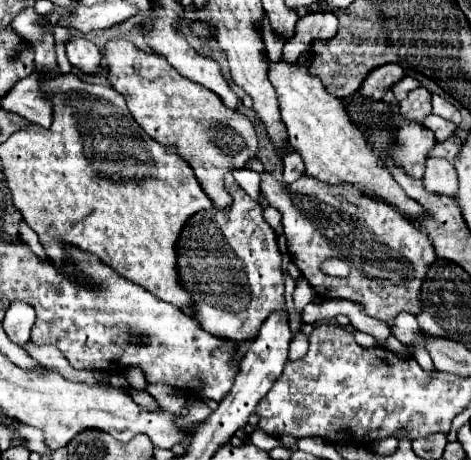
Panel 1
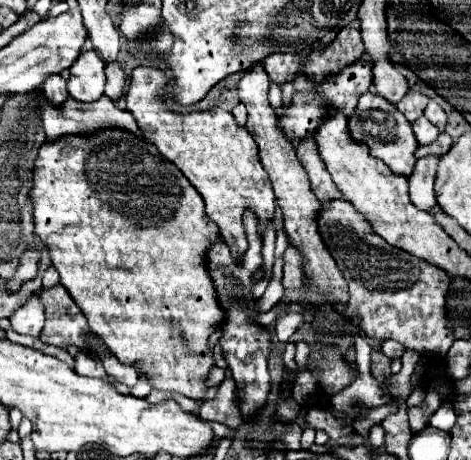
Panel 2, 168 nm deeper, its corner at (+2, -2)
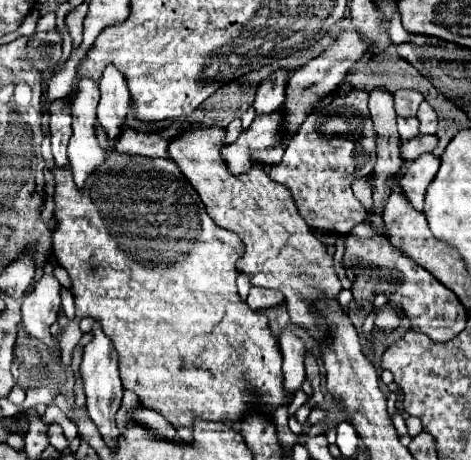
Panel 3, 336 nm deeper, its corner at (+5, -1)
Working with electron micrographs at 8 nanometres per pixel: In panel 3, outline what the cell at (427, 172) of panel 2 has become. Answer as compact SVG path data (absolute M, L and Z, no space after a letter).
M424 153L418 159L410 161L400 177L400 187L406 193L406 197L410 199L410 203L422 211L424 209L424 195L428 185L432 183L434 175L438 173L438 157L432 153Z

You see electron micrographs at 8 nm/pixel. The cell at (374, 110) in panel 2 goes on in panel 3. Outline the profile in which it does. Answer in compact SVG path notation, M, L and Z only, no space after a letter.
M352 89L344 99L334 99L330 105L318 107L288 141L282 161L268 169L272 181L290 189L310 229L346 235L368 215L350 189L350 177L368 175L376 159L376 153L372 153L376 149L374 123L370 115L360 115L360 105L368 105L368 91Z

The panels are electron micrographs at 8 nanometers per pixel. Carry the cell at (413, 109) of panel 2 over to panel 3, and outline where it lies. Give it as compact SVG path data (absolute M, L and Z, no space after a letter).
M400 89L394 93L394 103L396 103L396 113L400 117L414 117L418 111L418 105L424 101L424 97L418 91L412 89Z

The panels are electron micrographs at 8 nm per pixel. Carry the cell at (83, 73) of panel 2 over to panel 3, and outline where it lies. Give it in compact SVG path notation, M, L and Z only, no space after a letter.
M86 77L78 79L76 91L74 91L74 97L72 97L72 103L70 103L70 109L72 109L72 129L74 129L74 133L72 133L72 139L70 139L70 145L68 145L68 159L70 159L70 165L72 165L72 173L74 173L74 183L80 189L82 189L86 177L90 175L90 171L98 169L104 163L104 151L100 149L100 145L96 141L96 133L94 133L98 99L100 99L98 81L86 79Z

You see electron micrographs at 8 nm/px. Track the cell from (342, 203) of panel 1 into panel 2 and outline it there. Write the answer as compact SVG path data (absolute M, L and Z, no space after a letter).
M333 200L327 202L325 208L319 214L319 232L325 240L325 246L329 248L331 256L335 258L339 270L343 272L347 284L349 284L349 304L345 306L345 316L361 318L361 330L375 340L397 340L407 350L415 350L419 354L429 356L447 356L451 344L455 342L455 336L449 330L447 322L447 310L445 310L445 298L449 292L449 276L441 268L435 268L433 264L425 264L419 258L411 256L405 250L399 250L395 246L389 246L381 236L377 236L371 228L371 224L353 208L353 204L345 200Z

